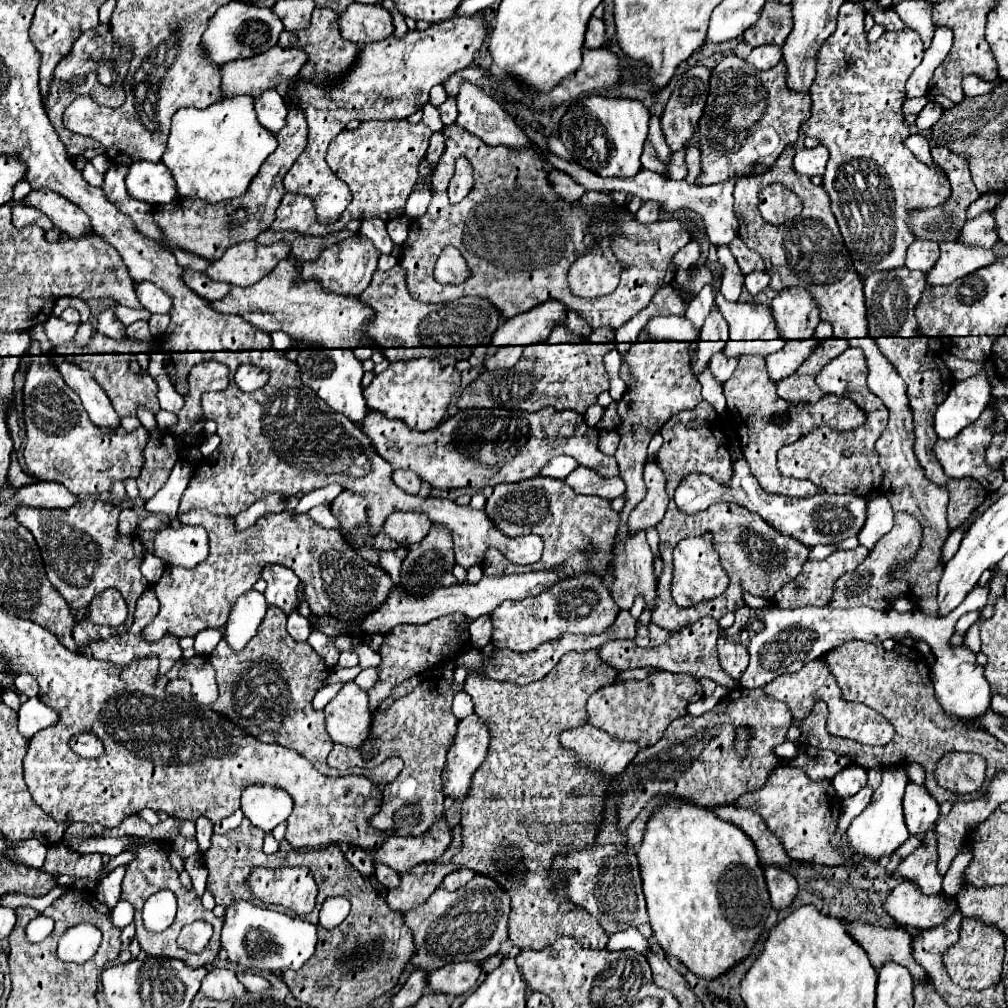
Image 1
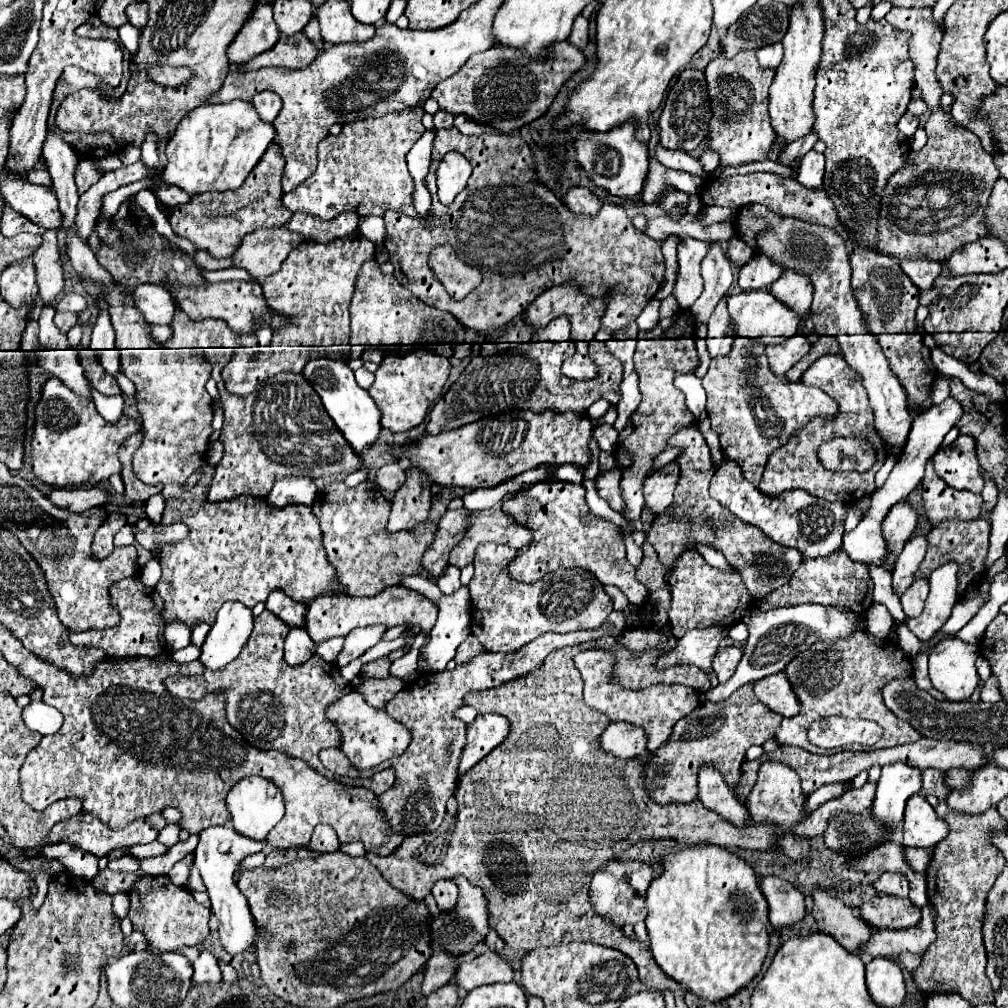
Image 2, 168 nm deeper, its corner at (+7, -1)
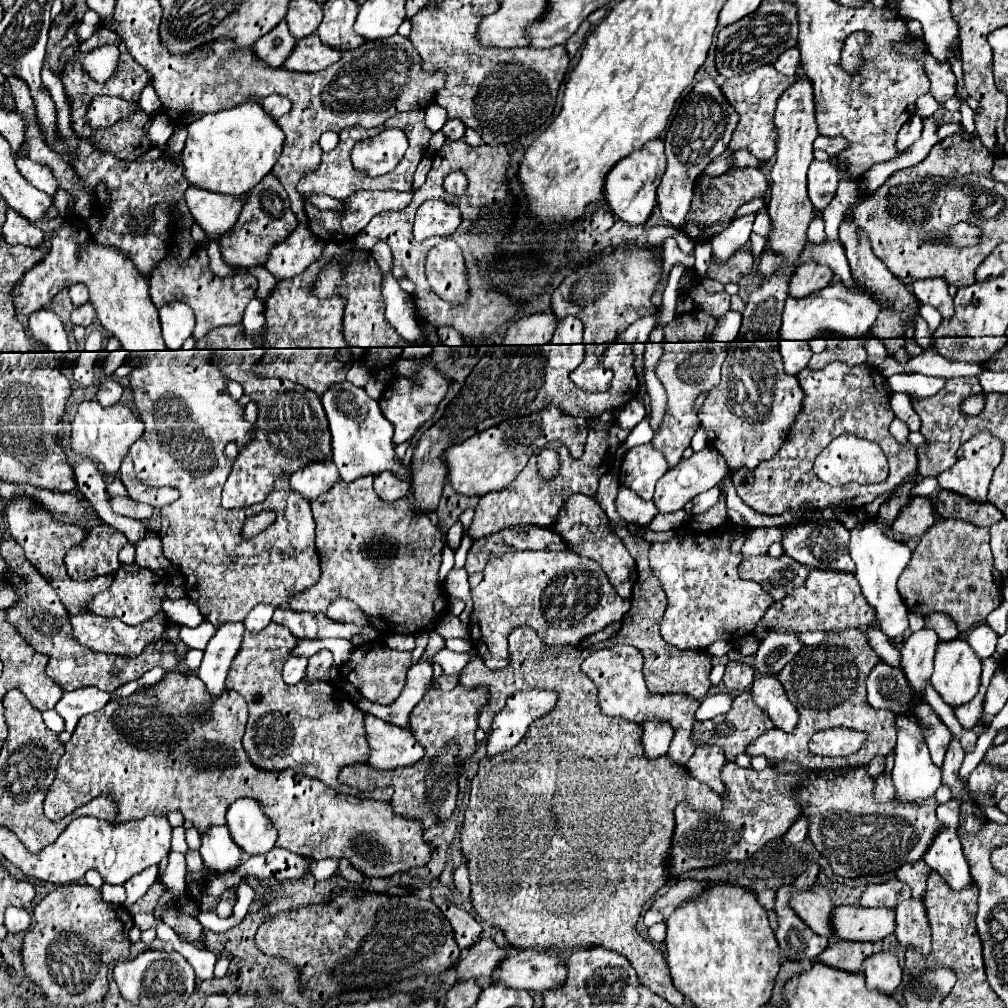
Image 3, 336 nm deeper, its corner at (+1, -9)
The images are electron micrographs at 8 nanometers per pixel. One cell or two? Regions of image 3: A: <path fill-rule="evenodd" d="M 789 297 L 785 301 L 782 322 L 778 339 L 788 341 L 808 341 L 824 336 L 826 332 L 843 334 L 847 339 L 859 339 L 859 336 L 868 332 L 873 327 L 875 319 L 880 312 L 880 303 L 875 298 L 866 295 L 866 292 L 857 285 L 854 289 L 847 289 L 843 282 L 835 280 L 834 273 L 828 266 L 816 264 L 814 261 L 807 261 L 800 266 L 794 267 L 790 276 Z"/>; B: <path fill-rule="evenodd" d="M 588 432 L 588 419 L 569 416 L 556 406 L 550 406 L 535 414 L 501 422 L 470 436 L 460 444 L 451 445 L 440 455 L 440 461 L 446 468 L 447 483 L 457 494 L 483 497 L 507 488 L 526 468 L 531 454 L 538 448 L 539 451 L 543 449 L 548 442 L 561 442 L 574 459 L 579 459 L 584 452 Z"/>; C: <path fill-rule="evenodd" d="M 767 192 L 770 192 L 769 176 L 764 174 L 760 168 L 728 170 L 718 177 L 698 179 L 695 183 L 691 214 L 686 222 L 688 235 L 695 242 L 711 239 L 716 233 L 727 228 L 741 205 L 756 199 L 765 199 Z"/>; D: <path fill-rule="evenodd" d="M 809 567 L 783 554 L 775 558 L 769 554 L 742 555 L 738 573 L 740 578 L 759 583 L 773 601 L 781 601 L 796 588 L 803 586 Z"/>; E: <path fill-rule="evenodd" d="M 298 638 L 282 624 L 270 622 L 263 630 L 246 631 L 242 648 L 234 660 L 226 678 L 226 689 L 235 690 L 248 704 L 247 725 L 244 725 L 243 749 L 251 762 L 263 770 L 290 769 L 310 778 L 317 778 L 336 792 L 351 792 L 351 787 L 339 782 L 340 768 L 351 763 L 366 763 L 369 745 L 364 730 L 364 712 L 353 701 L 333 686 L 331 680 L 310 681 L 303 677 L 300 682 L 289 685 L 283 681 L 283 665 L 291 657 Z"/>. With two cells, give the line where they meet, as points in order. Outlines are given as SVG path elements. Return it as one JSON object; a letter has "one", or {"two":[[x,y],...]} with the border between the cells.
{"A":{"two":[[834,280],[805,297],[799,299],[789,297]]},"B":"one","C":"one","D":"one","E":"one"}

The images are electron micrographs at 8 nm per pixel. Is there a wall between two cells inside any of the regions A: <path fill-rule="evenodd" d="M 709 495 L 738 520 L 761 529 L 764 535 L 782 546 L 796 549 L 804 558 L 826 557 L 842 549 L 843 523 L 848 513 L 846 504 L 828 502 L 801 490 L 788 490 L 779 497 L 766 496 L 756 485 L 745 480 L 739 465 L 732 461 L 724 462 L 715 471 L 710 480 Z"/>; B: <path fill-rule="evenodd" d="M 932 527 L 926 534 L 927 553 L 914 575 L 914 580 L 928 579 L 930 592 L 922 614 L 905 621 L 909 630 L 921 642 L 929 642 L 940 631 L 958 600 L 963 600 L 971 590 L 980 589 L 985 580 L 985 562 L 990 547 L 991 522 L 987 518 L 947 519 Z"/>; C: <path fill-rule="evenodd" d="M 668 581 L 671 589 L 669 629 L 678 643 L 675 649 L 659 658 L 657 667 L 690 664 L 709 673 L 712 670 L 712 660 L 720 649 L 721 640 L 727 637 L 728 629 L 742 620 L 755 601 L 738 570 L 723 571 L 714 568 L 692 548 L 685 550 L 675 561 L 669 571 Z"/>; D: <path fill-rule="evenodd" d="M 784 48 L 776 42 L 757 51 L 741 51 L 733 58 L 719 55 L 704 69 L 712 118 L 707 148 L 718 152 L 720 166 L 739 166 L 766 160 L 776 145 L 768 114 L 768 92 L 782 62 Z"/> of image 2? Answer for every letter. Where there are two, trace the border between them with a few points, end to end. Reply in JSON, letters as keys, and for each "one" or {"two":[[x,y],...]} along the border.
{"A":"one","B":{"two":[[928,578],[941,564],[953,561],[958,566],[956,587],[958,599]]},"C":{"two":[[727,629],[721,626],[692,628],[687,630],[678,639]]},"D":{"two":[[756,51],[756,60],[761,66],[775,69]]}}

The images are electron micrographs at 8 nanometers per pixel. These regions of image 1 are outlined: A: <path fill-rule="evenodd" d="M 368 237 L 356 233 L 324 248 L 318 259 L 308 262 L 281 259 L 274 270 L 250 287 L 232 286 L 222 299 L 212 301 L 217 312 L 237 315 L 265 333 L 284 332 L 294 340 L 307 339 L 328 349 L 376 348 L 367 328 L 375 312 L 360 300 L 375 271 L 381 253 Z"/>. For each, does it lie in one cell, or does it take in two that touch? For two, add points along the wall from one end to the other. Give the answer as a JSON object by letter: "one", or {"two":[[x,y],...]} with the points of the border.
{"A":{"two":[[295,261],[302,278],[316,278],[326,290],[333,293],[359,296]]}}

